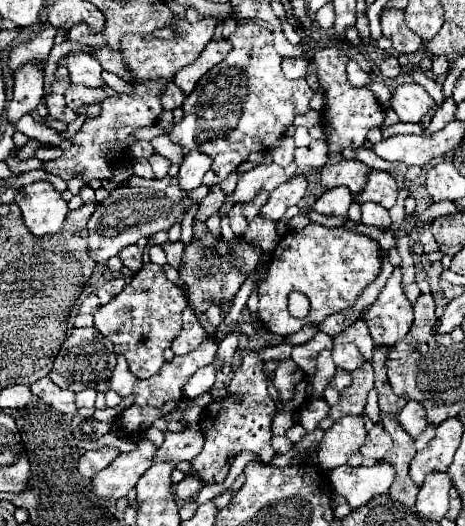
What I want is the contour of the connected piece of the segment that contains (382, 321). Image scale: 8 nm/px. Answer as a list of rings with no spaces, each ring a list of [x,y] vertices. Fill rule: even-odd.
[[[397,267],[383,287],[377,301],[361,315],[369,333],[379,345],[393,345],[401,341],[413,325],[413,309],[401,289],[401,269]]]

